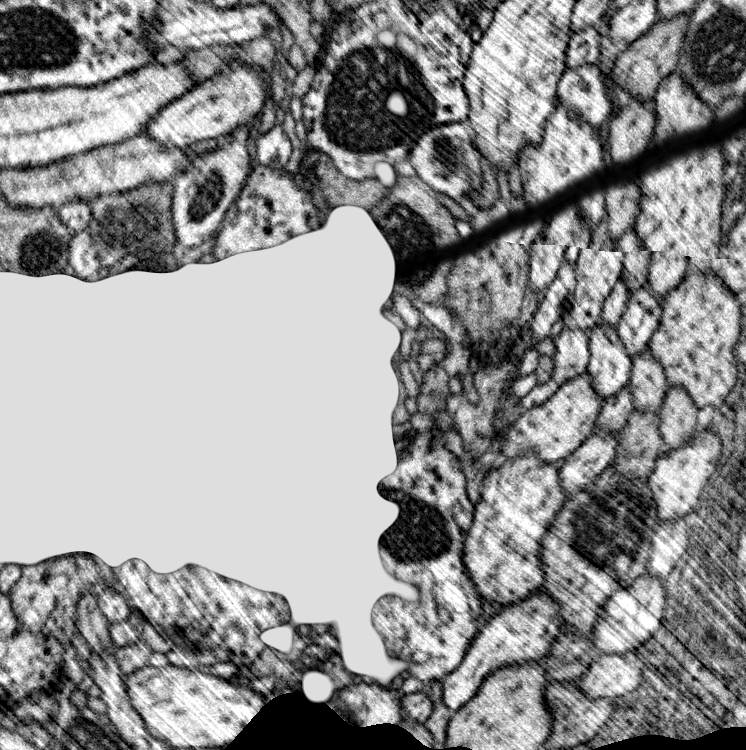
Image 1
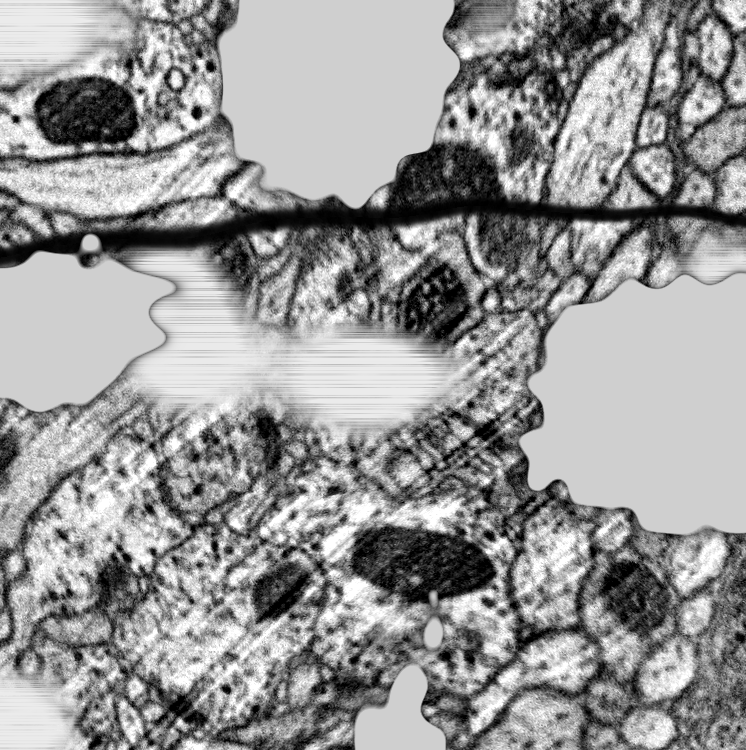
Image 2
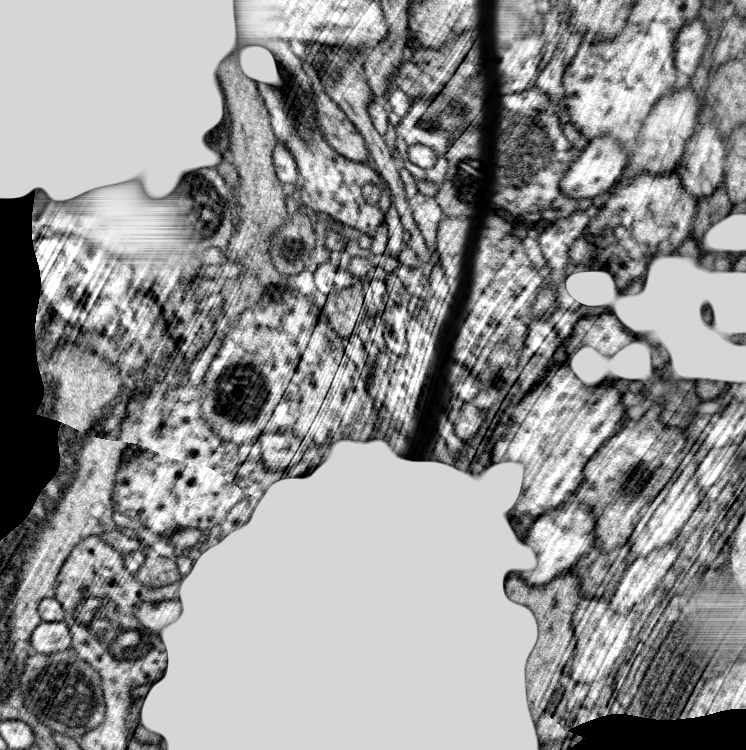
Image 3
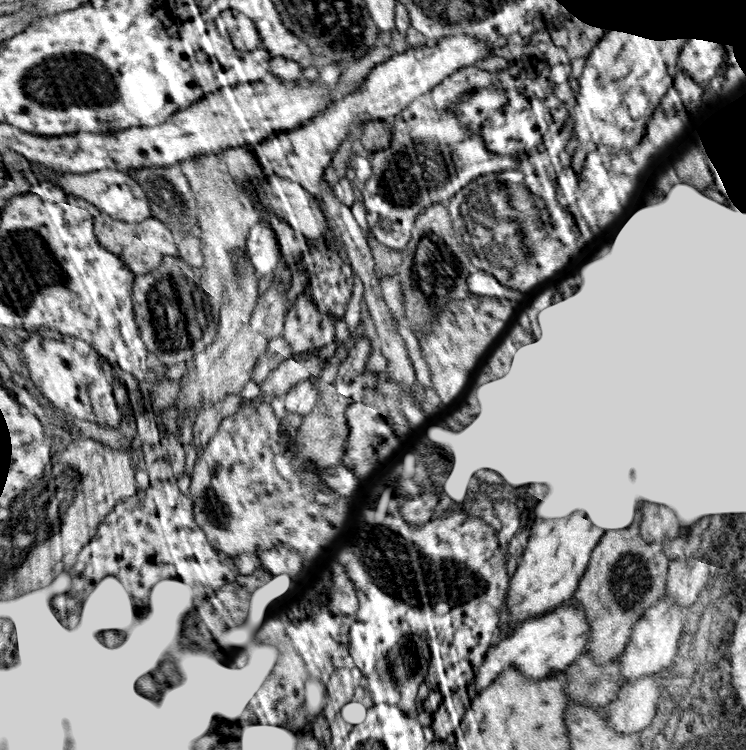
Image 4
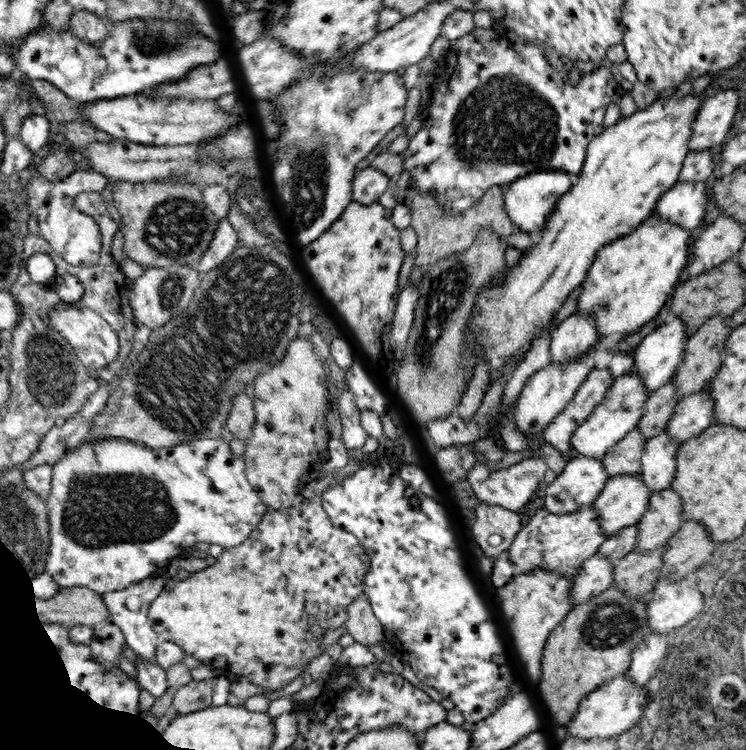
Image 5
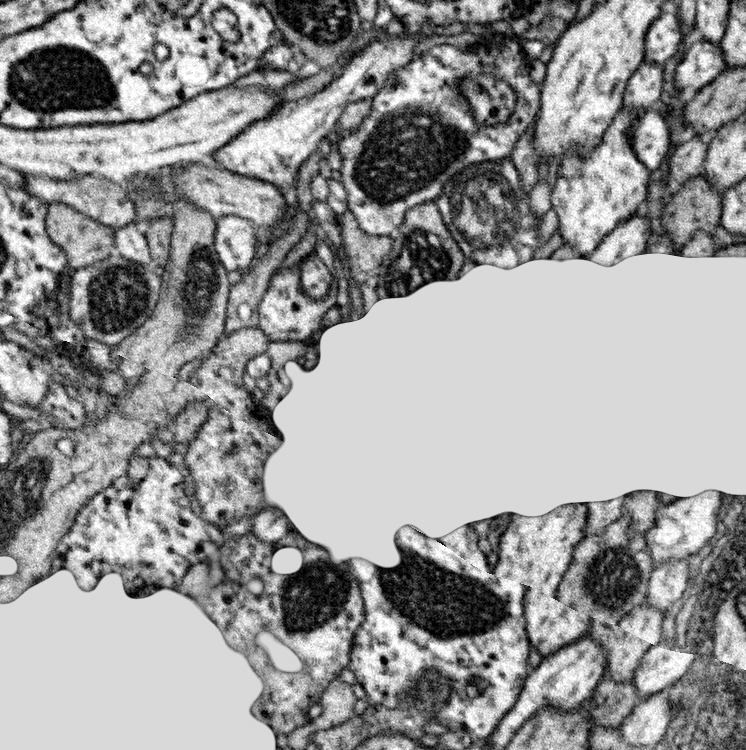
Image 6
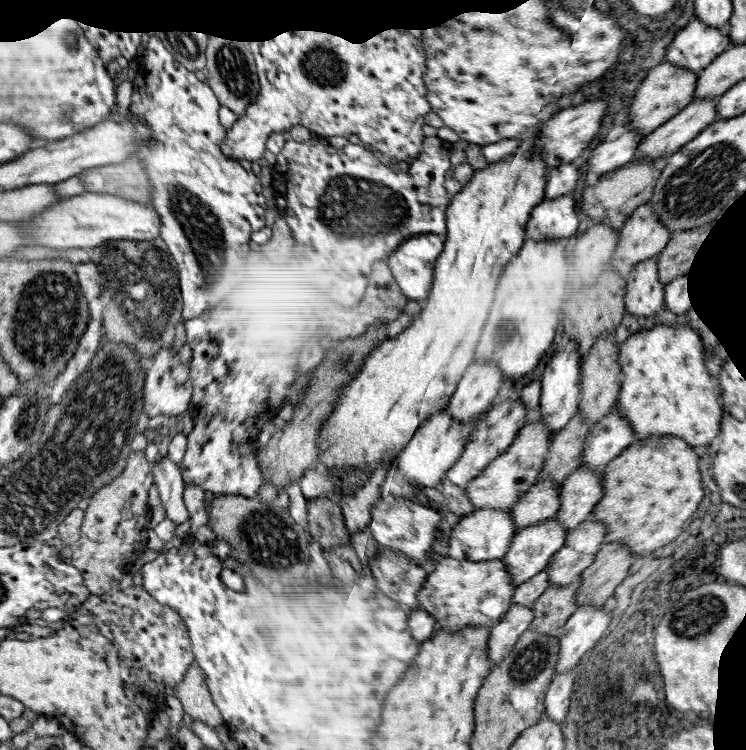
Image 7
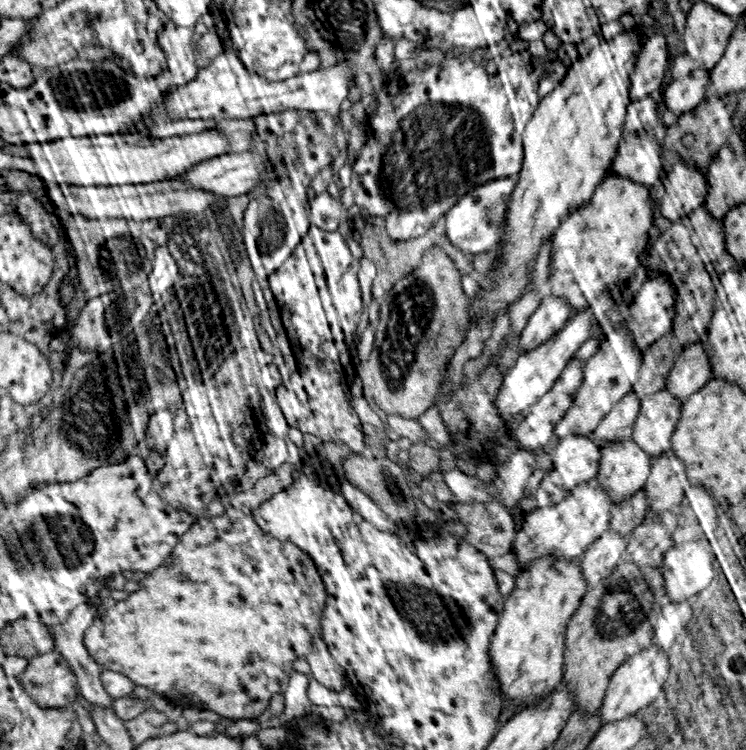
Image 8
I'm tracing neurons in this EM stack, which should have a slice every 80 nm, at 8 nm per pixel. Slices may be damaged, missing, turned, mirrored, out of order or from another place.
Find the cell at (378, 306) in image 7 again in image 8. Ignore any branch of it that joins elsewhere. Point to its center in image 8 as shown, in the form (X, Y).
(391, 261)

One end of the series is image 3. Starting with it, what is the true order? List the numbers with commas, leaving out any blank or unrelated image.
3, 4, 6, 2, 1, 8, 5, 7

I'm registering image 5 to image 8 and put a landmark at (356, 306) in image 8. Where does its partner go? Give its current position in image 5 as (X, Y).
(388, 286)

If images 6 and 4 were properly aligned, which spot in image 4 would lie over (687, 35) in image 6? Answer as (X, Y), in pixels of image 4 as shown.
(721, 60)

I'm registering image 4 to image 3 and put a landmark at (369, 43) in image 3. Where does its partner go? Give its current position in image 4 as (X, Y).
(336, 120)

